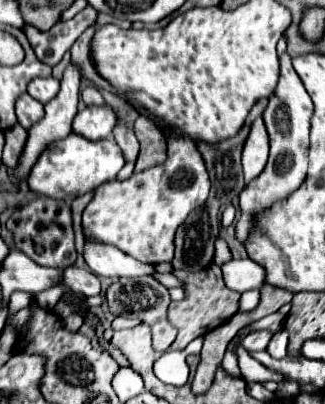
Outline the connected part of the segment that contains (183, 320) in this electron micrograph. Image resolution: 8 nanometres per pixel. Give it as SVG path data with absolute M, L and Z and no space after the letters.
M210 264L208 268L200 272L184 272L184 270L172 270L176 278L182 278L186 284L186 298L180 302L172 302L168 306L168 322L178 328L178 336L172 342L168 350L184 350L196 336L206 334L218 326L222 326L228 318L232 318L240 308L240 294L230 290L224 280L222 272L216 264Z

